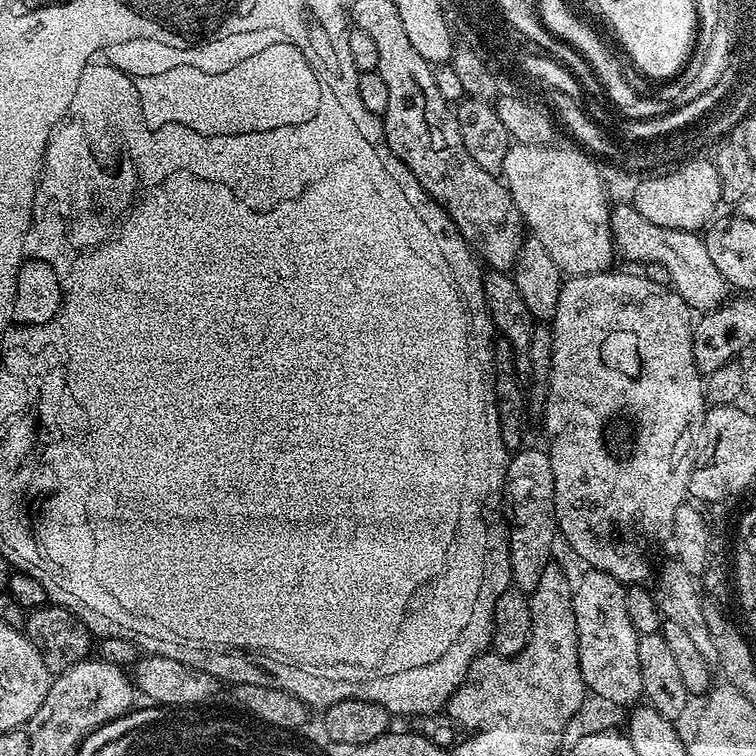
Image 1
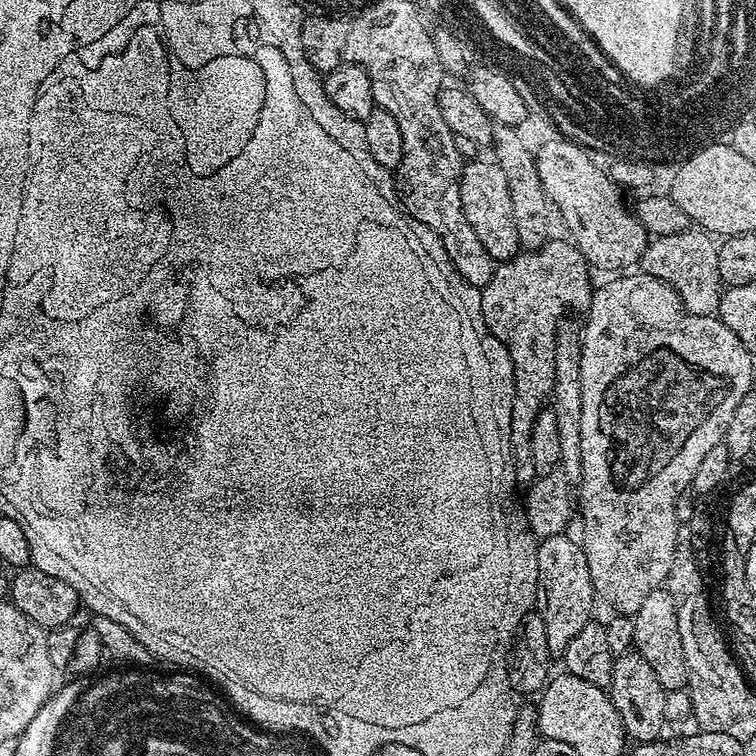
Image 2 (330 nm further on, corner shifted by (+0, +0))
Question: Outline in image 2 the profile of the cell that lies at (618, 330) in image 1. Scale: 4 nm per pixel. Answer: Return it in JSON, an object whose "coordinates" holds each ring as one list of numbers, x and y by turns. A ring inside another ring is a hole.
{"coordinates":[[620,274,615,278,608,278,604,285,597,287,592,294,592,300,588,303,586,315,582,320,582,335,580,338,580,381,582,382,582,426,580,427,580,483,578,485,578,520,584,523,584,540,582,539,582,547,586,554,586,562,590,566,590,578,592,585,596,591,597,597,608,604,613,604,615,611,620,614,635,614,638,606,642,606,646,594,653,592,655,588,661,587,664,579,670,574,670,562,674,562,674,550,677,530,676,503,678,498,682,496,686,490,684,484,694,478,694,474,698,474,698,466,702,466,702,458,706,458,710,454,710,450,714,450,714,446,722,443,726,434,726,426,730,426,730,418,734,415,734,409,738,406,738,402,742,402,742,398,746,398,753,391,752,388,752,362,754,356,748,352,745,345,735,336,733,330,730,330,715,315,699,316,698,314,690,314,686,310,686,306,680,300,680,295,672,289,666,282,662,282,658,278,647,274,639,274,640,276,628,276,632,274]]}

